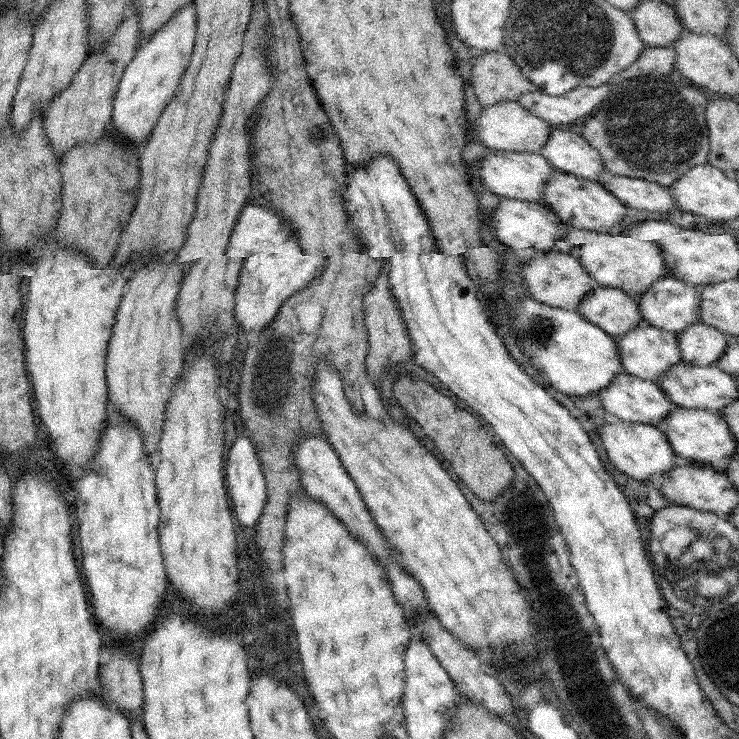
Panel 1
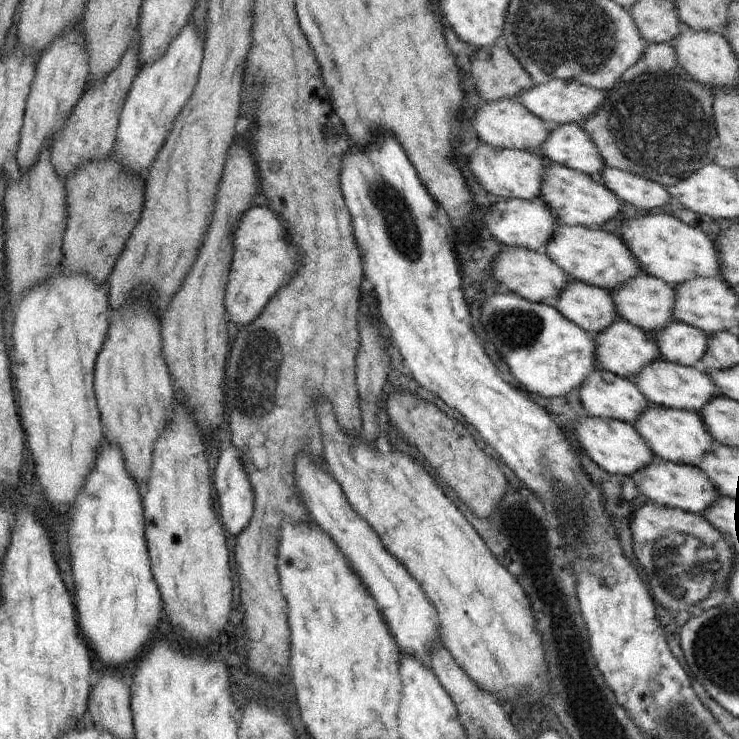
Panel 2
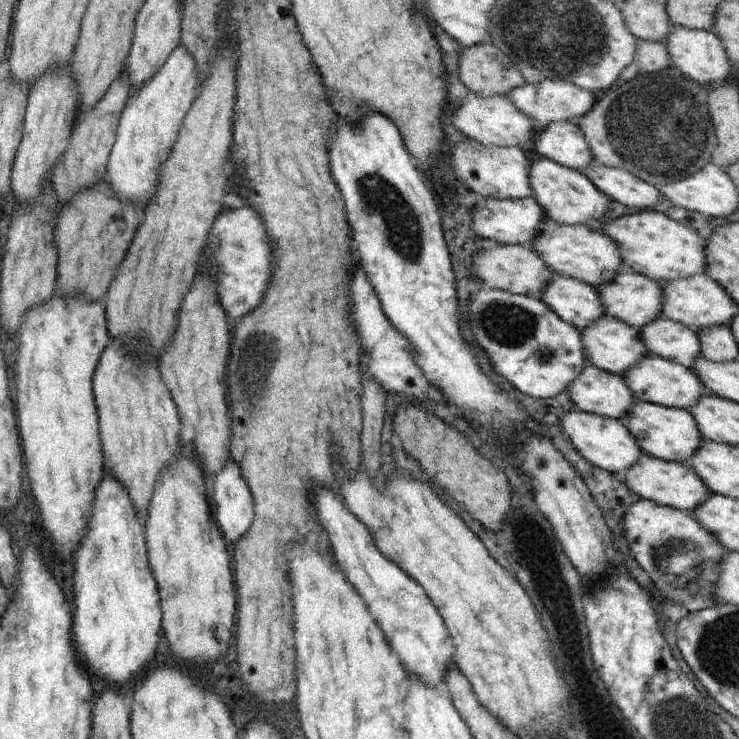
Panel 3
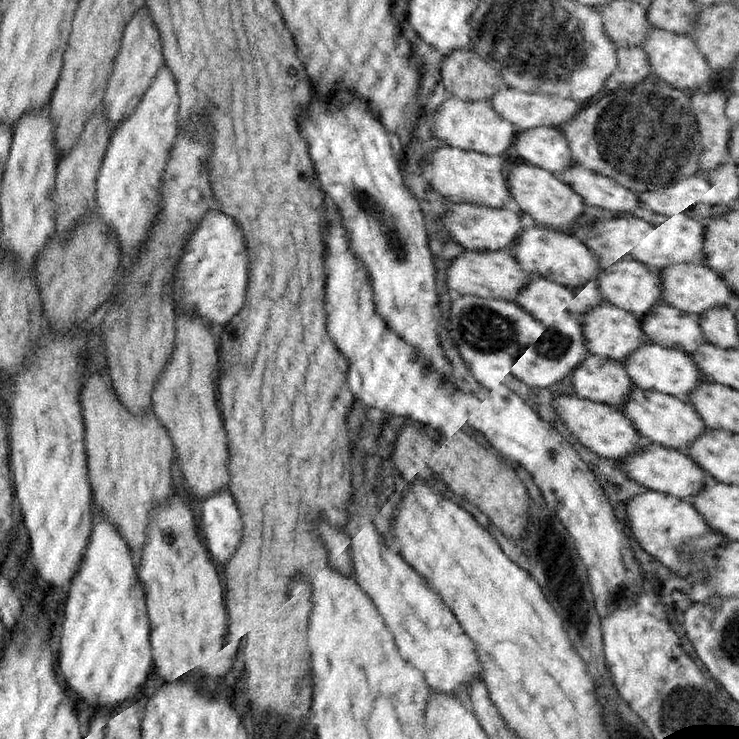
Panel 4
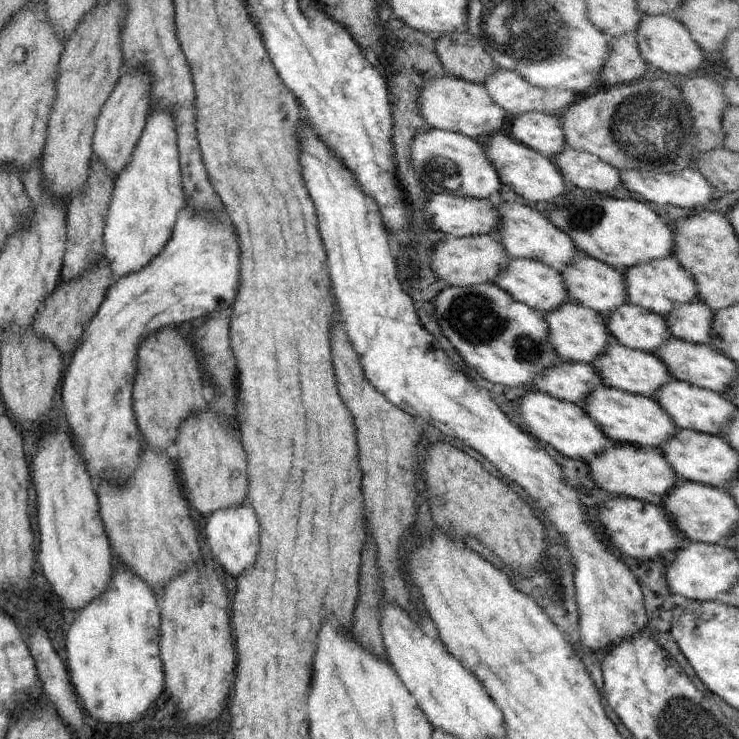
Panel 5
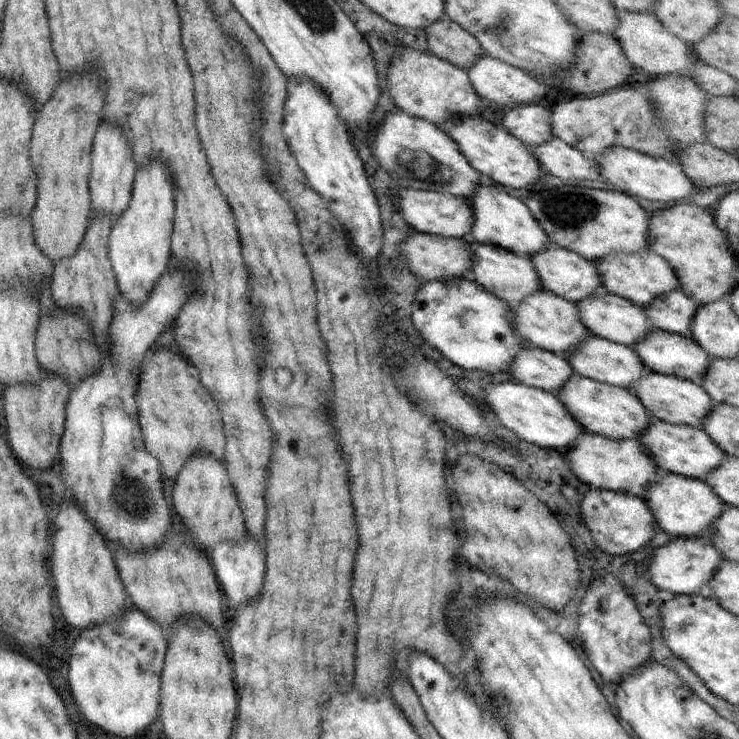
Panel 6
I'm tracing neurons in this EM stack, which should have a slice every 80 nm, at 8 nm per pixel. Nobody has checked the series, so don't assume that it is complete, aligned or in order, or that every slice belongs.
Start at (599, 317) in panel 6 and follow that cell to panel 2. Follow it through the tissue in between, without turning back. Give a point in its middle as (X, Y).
(679, 343)

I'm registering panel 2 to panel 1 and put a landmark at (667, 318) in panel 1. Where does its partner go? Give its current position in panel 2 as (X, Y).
(656, 319)

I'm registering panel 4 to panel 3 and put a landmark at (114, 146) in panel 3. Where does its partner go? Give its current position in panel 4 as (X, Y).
(104, 155)

